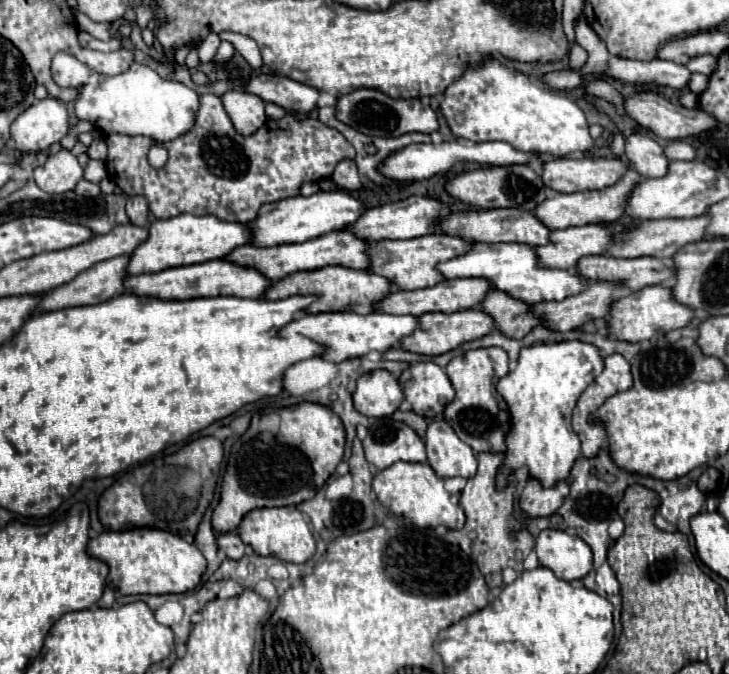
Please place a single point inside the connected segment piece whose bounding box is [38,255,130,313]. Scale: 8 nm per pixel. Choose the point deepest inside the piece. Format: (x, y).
(99, 283)

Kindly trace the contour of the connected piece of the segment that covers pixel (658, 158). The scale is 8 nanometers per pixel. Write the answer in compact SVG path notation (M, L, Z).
M632 133L626 139L626 157L644 177L664 177L670 167L664 147L648 135Z

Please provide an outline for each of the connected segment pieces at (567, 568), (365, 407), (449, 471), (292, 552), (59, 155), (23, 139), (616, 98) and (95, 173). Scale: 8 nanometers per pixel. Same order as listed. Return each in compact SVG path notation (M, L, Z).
M546 529L538 535L534 547L542 567L552 569L558 579L584 579L592 569L592 551L580 539L564 531Z
M384 369L362 375L354 389L354 407L366 417L388 417L402 401L404 391L398 379Z
M434 419L426 433L426 453L438 477L474 477L478 461L470 445L462 443L446 419Z
M296 507L254 509L242 519L242 525L238 527L238 535L258 555L264 555L264 557L272 555L272 557L276 557L280 561L288 561L288 563L306 563L308 559L312 559L312 555L316 551L316 543L310 533L310 527L308 527L304 515Z
M66 149L52 153L44 165L34 169L34 181L46 193L70 191L76 187L80 179L82 179L82 167L78 159Z
M46 97L20 113L12 125L12 139L22 153L46 151L70 133L66 103Z
M596 79L596 81L586 81L584 83L584 89L590 93L590 95L600 95L602 99L606 99L608 103L612 103L616 107L616 113L618 115L626 115L624 111L624 97L620 91L616 91L608 81L604 79Z
M90 159L90 161L86 163L86 167L84 167L84 179L92 181L92 183L98 183L98 181L102 181L104 177L106 177L106 167L104 167L104 163Z

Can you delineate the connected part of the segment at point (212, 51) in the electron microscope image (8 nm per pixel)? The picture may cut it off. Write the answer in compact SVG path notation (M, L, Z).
M210 33L210 35L204 39L204 43L200 45L200 49L198 49L200 61L202 61L202 63L212 61L214 55L216 55L216 51L218 51L218 45L220 45L220 37L218 37L216 33Z

